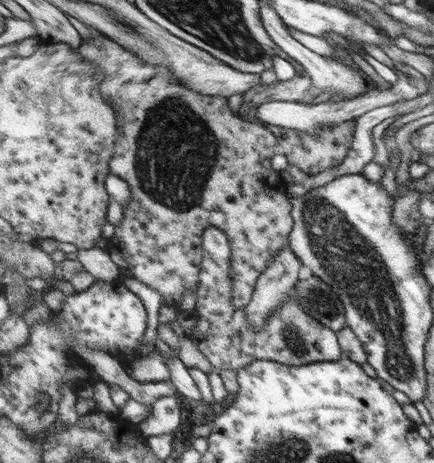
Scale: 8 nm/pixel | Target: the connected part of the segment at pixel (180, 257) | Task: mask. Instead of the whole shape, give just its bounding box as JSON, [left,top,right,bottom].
[79,32,295,309]

